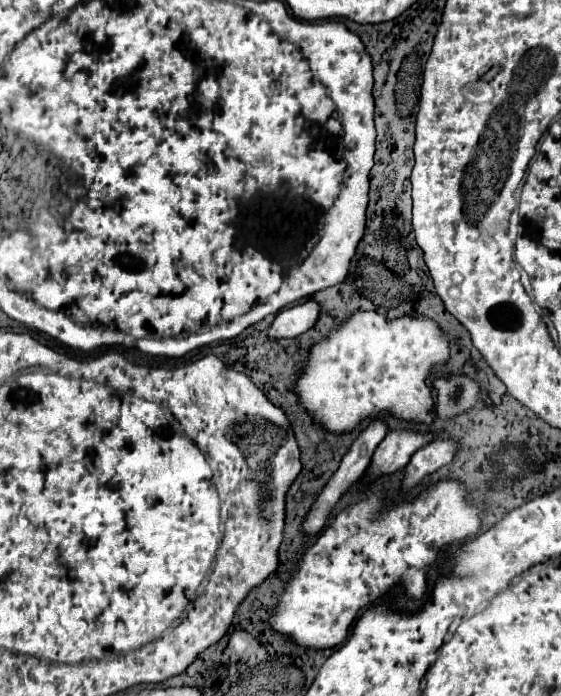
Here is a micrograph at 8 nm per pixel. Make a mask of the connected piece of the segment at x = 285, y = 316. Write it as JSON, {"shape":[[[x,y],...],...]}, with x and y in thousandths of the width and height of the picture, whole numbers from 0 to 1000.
{"shape":[[[556,431],[510,443],[496,448],[488,463],[481,466],[478,483],[481,486],[528,486],[560,468],[567,451],[570,451],[570,440]]]}

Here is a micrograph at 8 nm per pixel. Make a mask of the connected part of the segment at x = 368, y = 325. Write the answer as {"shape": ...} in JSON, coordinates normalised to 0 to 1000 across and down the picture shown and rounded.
{"shape":[[[635,445],[624,457],[585,474],[581,486],[570,486],[553,503],[549,514],[538,520],[538,532],[524,549],[524,563],[538,586],[567,606],[581,621],[610,626],[627,621],[645,603],[670,598],[674,592],[692,592],[724,606],[770,609],[774,606],[774,572],[763,543],[777,523],[795,523],[802,517],[802,486],[799,480],[763,454],[724,451],[702,460],[688,460],[670,448]]]}

